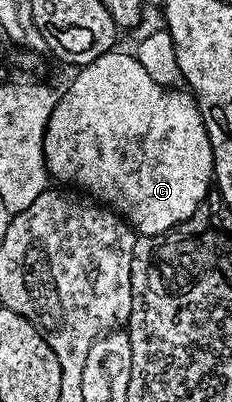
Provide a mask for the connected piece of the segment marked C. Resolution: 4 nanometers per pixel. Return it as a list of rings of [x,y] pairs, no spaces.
[[[105,56],[91,66],[79,67],[75,71],[76,79],[69,84],[68,91],[63,91],[60,94],[60,102],[50,116],[48,131],[44,134],[44,159],[48,164],[48,173],[53,179],[61,178],[62,181],[69,182],[69,184],[64,183],[69,187],[77,186],[77,188],[72,188],[83,192],[89,199],[115,210],[132,227],[137,235],[151,236],[154,234],[164,234],[168,230],[173,230],[178,224],[182,224],[192,213],[205,205],[207,198],[204,197],[208,194],[208,186],[210,190],[214,182],[210,136],[204,127],[204,121],[200,115],[196,99],[192,97],[191,93],[185,92],[180,88],[169,88],[162,84],[154,84],[154,80],[150,80],[150,76],[144,74],[144,69],[136,65],[135,57],[112,57]]]

